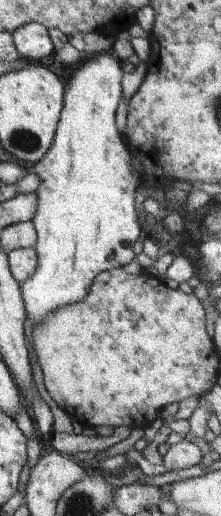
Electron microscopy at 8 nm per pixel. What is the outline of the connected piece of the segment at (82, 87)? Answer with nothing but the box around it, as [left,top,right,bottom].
[20,52,144,327]

